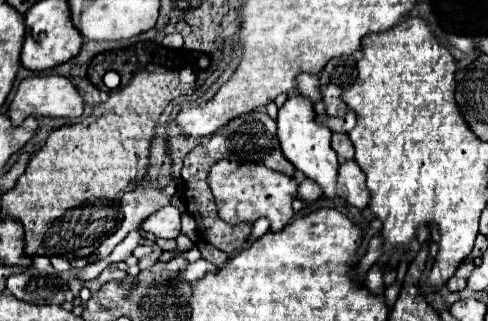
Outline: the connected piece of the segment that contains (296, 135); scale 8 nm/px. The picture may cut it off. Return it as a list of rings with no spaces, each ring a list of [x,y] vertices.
[[[300,94],[290,96],[286,100],[286,104],[280,108],[276,122],[278,122],[278,140],[280,140],[286,160],[290,160],[294,164],[294,168],[300,170],[306,178],[314,180],[322,188],[324,198],[338,200],[338,192],[336,192],[338,158],[336,158],[336,152],[332,150],[332,144],[330,144],[332,132],[330,132],[330,128],[314,122],[312,102]]]

